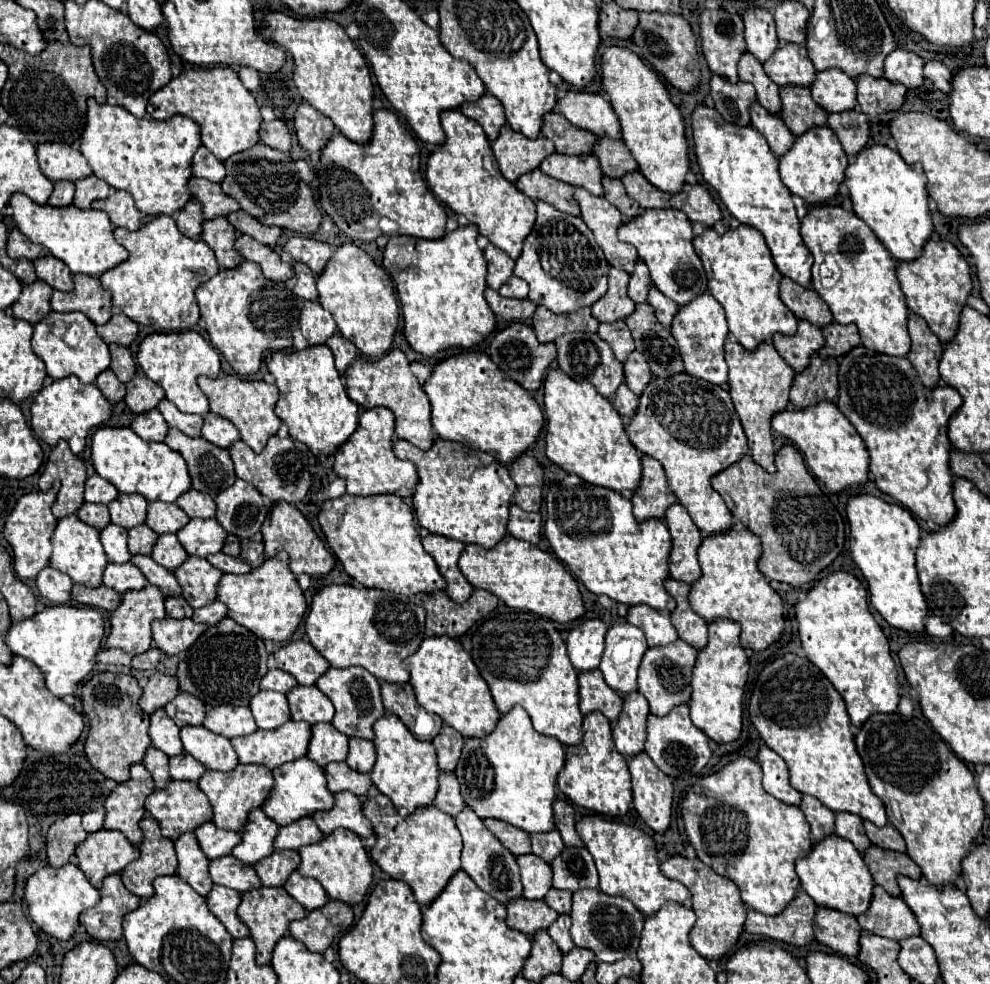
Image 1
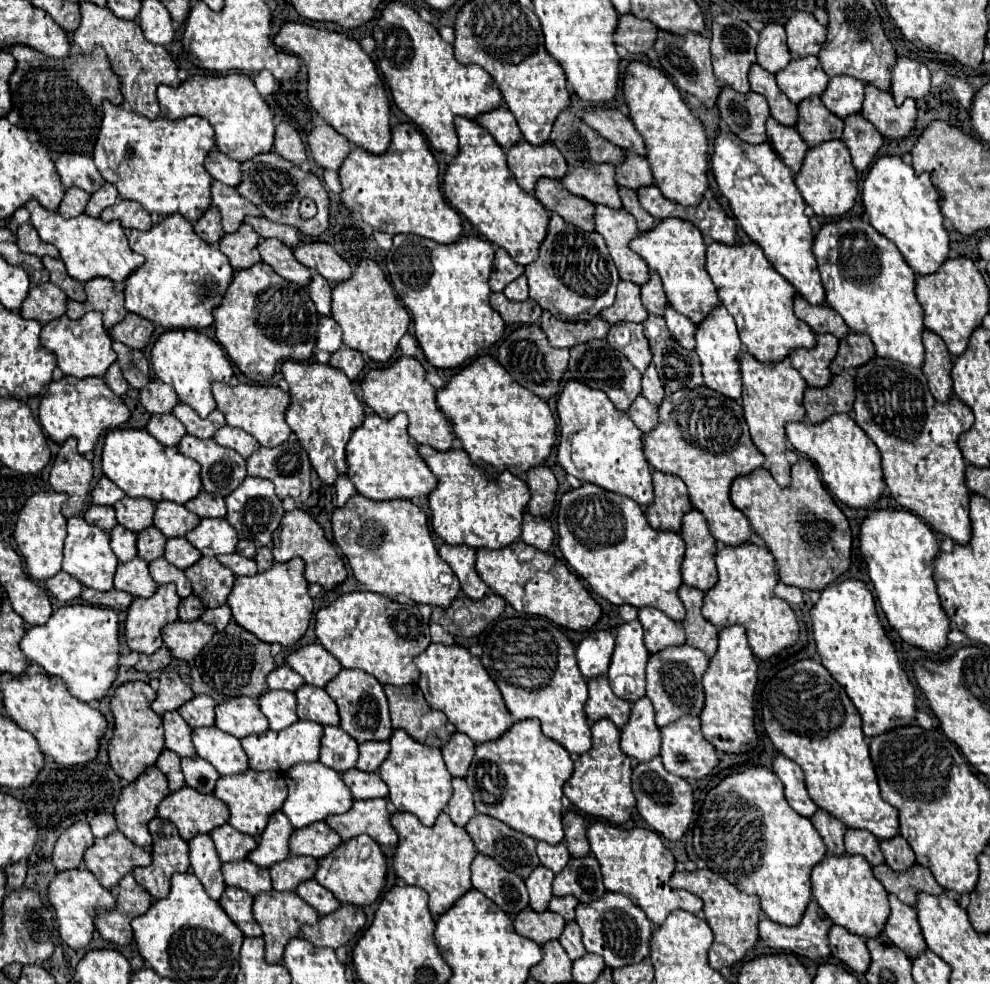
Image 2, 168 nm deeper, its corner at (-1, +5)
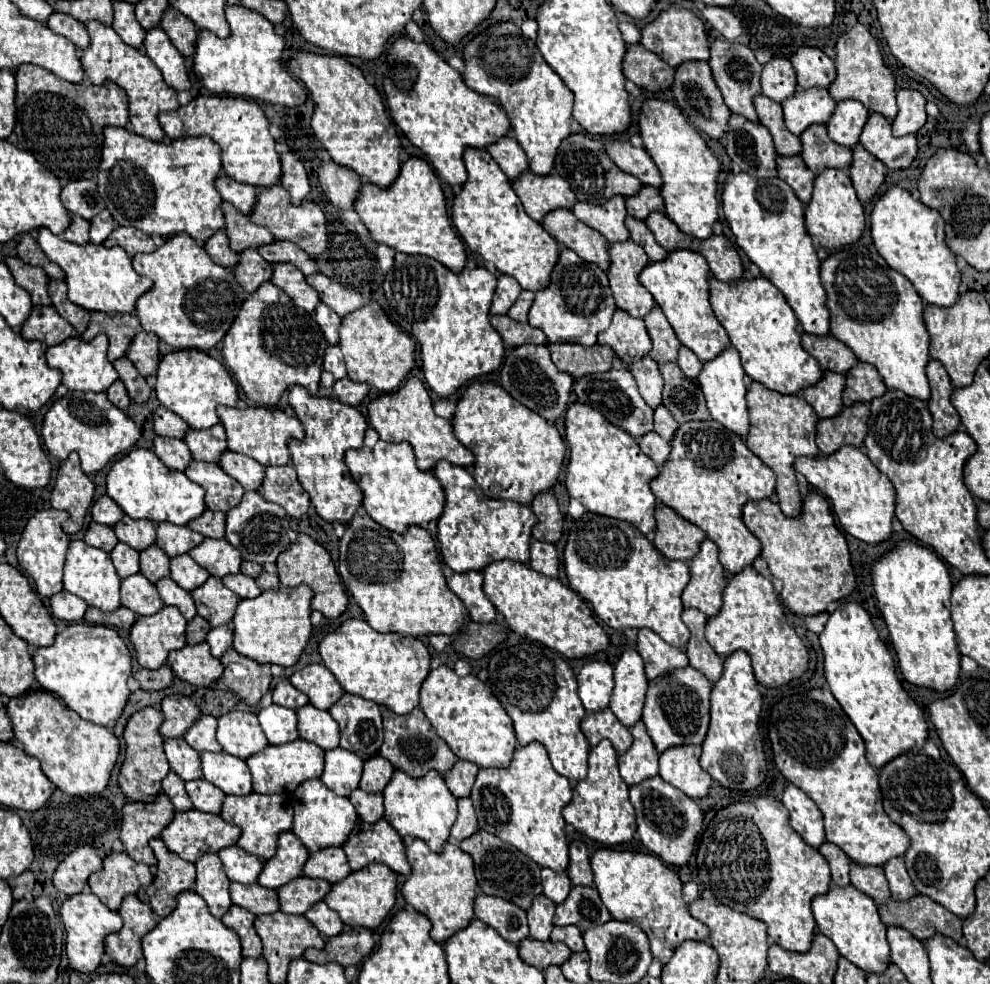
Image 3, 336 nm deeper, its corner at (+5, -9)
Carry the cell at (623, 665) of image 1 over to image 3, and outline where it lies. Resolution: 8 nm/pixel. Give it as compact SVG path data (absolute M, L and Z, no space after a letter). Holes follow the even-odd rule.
M625 650L615 664L615 690L609 708L623 726L631 728L635 722L641 720L645 692L647 678L643 660L637 650Z

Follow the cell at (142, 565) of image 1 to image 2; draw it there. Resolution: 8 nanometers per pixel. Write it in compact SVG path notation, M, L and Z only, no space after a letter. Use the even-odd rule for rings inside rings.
M159 558L159 560L149 562L149 572L151 572L153 580L159 586L161 584L167 584L167 582L173 582L177 586L177 594L181 598L187 598L191 594L191 582L185 578L183 570L179 570L177 566L169 564L165 558Z

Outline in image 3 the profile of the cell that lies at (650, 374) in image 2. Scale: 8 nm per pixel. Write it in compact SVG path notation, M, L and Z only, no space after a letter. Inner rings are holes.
M659 406L659 408L655 410L655 432L657 432L659 436L663 436L667 442L671 442L673 436L675 436L675 432L677 432L677 428L679 428L679 424L677 424L675 418L669 414L669 410L667 410L665 406Z

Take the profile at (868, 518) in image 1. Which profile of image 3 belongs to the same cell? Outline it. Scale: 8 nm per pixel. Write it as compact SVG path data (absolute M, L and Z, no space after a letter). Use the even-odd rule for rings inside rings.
M901 542L873 566L873 584L879 610L889 628L903 678L919 688L947 692L955 688L961 674L961 652L951 620L953 582L945 562L929 548Z

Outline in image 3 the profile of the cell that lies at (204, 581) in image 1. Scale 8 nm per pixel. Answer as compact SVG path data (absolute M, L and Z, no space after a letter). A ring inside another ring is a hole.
M209 578L203 586L191 592L199 616L209 620L211 626L229 624L235 616L235 608L239 604L239 596L223 586L221 580Z

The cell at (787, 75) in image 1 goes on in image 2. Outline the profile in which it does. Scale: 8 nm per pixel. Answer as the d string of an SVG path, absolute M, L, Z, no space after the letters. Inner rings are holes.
M793 56L787 68L775 74L779 88L789 96L793 104L799 104L807 96L819 96L827 86L829 76L823 72L817 56Z

